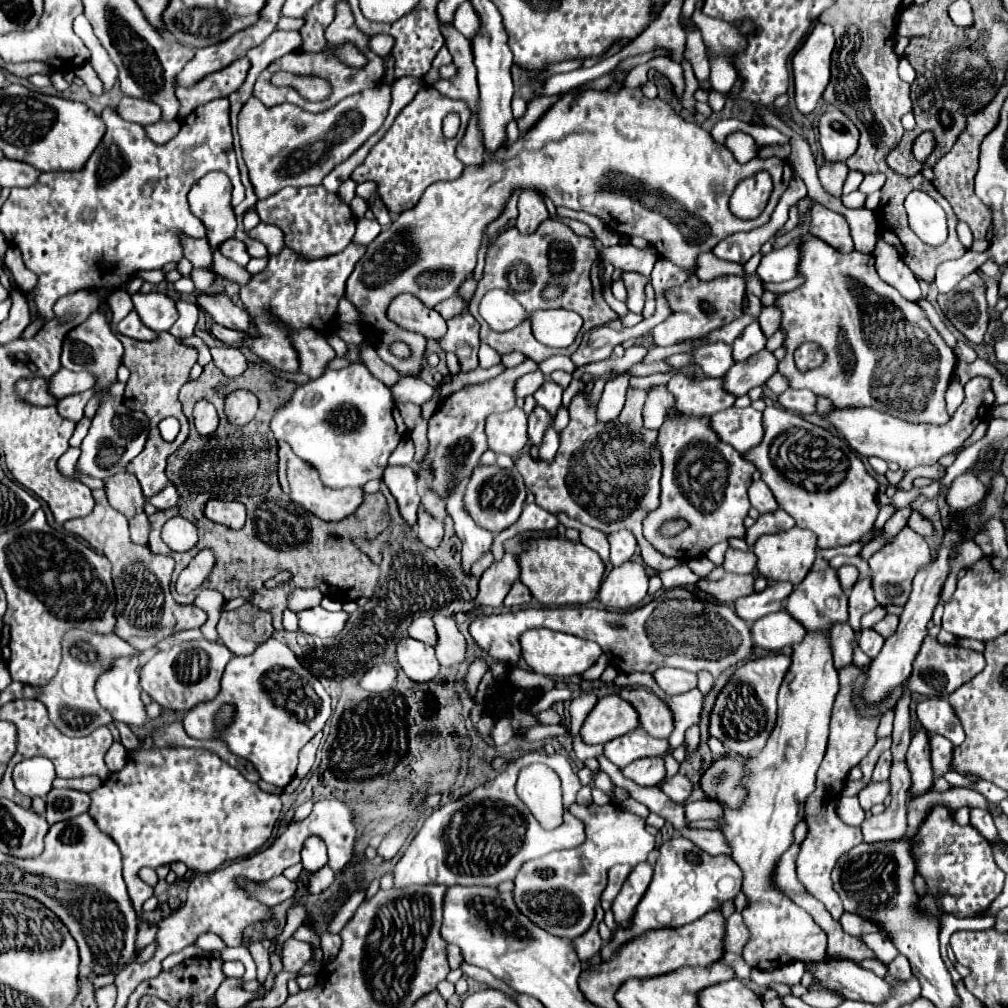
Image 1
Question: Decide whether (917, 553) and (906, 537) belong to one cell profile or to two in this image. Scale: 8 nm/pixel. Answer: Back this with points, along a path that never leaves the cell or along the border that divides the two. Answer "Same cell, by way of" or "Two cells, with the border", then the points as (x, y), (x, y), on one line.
Same cell, by way of (915, 544)

